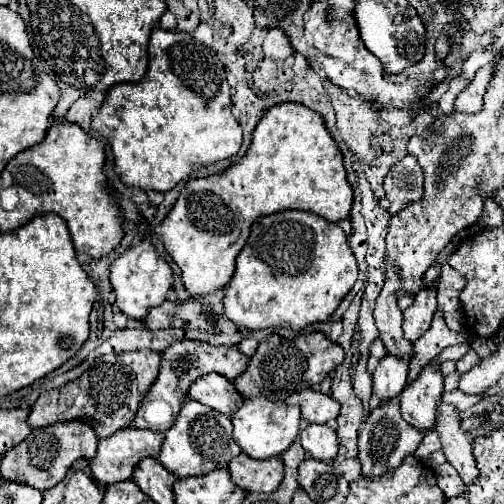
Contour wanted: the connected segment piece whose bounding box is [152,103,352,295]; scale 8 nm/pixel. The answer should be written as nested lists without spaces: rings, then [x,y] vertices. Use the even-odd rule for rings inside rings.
[[[278,103],[264,111],[252,133],[252,143],[246,155],[222,173],[190,179],[180,191],[180,197],[172,205],[170,213],[158,225],[154,225],[152,235],[160,239],[164,251],[180,267],[184,289],[190,295],[206,295],[230,283],[234,275],[234,261],[250,235],[252,223],[258,217],[284,209],[302,209],[316,213],[332,223],[338,223],[340,219],[348,217],[350,207],[352,187],[346,179],[342,153],[330,137],[322,117],[312,109],[304,107],[302,103]]]

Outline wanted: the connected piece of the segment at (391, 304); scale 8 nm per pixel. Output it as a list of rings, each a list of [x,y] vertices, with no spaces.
[[[392,263],[386,265],[386,283],[376,299],[374,307],[374,321],[378,327],[378,337],[382,339],[388,355],[396,355],[398,359],[412,361],[414,359],[414,345],[408,343],[402,335],[402,311],[398,309],[396,297],[400,289],[400,279],[396,277],[396,269]]]

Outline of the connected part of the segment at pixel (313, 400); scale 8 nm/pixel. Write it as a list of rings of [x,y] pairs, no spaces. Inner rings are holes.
[[[304,389],[298,393],[298,405],[302,409],[302,419],[308,423],[330,423],[338,417],[340,403],[330,395],[316,389]]]

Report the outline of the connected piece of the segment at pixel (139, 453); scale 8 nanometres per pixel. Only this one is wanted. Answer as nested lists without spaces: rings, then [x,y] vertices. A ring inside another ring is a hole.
[[[122,429],[122,431],[116,431],[108,439],[100,439],[98,441],[98,453],[90,461],[90,469],[92,469],[94,479],[100,481],[100,483],[104,483],[104,485],[130,479],[132,471],[134,471],[134,467],[136,467],[136,463],[140,459],[158,457],[160,447],[162,447],[162,439],[164,439],[164,433],[144,431],[144,429]]]

